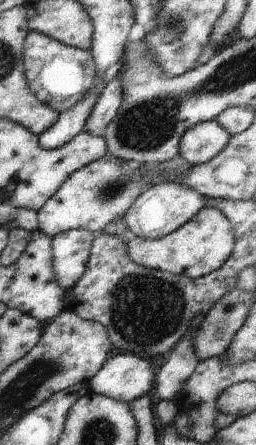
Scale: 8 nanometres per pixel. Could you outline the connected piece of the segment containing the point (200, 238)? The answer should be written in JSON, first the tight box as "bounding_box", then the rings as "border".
{"bounding_box":[126,206,234,279],"border":[[[215,206],[202,208],[192,220],[156,240],[131,235],[126,240],[128,258],[140,266],[197,279],[218,270],[234,250],[234,233],[228,219]]]}

